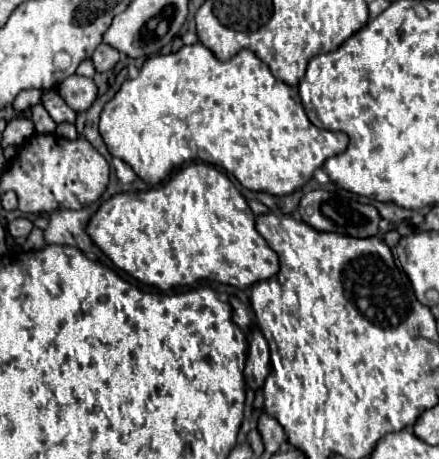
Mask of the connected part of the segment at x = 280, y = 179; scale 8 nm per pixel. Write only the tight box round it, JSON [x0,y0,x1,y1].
[100,43,348,195]

